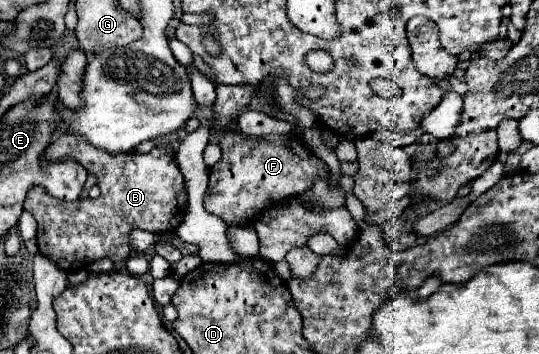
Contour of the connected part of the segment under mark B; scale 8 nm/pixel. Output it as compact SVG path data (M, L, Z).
M60 134L54 138L54 142L46 148L44 160L46 162L60 162L66 158L74 158L78 164L88 168L88 174L96 178L100 184L100 196L98 198L80 198L76 202L58 202L58 198L50 196L42 186L32 186L24 210L32 212L38 222L38 248L40 254L50 258L58 264L64 272L74 272L84 268L84 264L90 264L100 258L110 258L112 262L122 262L130 256L128 236L132 230L148 230L152 234L164 234L172 232L180 226L186 210L186 190L184 190L184 178L180 178L180 170L176 170L174 156L164 152L162 148L154 148L148 154L138 152L126 152L126 154L104 154L104 150L88 150L84 142L76 142L76 138L68 134Z

